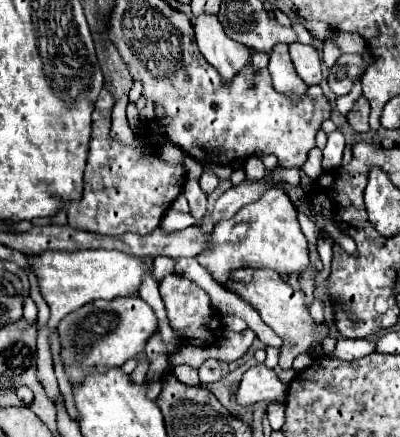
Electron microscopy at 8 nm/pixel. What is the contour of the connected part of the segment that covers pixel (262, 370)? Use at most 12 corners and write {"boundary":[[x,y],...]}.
{"boundary":[[264,364],[244,372],[236,402],[250,408],[260,400],[284,398],[286,384]]}

